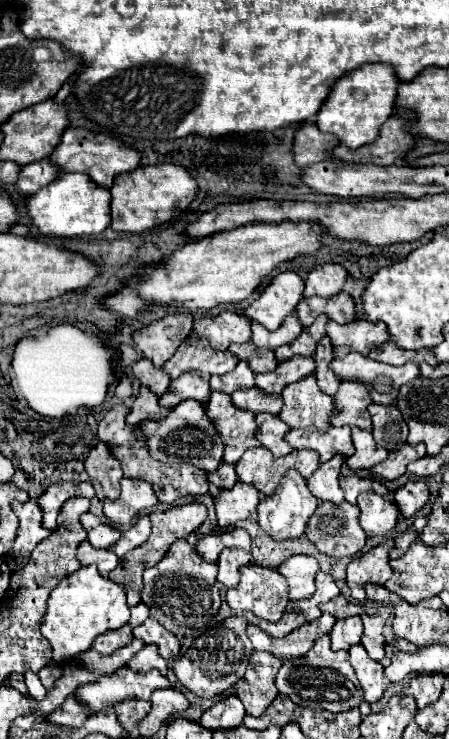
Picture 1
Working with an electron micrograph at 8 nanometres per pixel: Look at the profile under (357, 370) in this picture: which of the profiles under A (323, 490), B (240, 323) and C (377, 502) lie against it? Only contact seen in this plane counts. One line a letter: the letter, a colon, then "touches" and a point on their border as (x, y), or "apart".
A: apart
B: apart
C: apart

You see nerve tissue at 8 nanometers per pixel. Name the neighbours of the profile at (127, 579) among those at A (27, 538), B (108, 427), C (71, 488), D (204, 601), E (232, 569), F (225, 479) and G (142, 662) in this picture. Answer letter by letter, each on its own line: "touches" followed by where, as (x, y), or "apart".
A: apart
B: touches (182, 501)
C: apart
D: touches (155, 565)
E: apart
F: apart
G: apart

